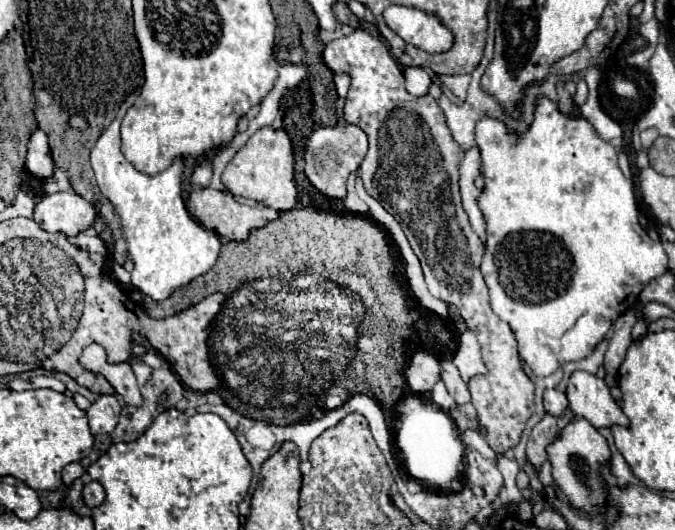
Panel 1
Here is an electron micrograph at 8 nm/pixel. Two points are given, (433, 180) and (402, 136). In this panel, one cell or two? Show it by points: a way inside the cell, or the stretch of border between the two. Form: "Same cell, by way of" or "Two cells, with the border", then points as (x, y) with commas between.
Same cell, by way of (426, 155)

